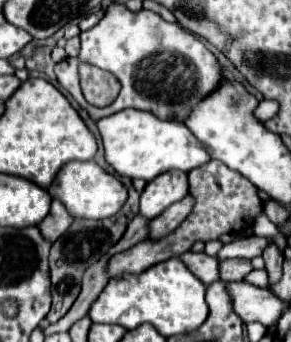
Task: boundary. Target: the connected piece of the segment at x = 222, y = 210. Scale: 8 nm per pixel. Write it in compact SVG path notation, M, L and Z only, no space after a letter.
M210 160L204 166L198 166L198 168L190 170L188 172L188 182L190 182L190 194L194 198L194 208L186 216L186 220L172 234L168 234L162 240L156 240L156 242L142 240L140 244L132 246L130 250L112 256L106 264L108 278L120 278L126 272L128 274L140 274L146 268L150 268L150 266L154 266L162 260L178 258L180 254L190 250L190 246L196 240L208 242L208 240L216 240L222 234L244 232L246 228L250 228L250 224L254 222L254 216L262 208L262 202L256 194L256 186L248 178L230 170L226 164L222 164L218 160Z

